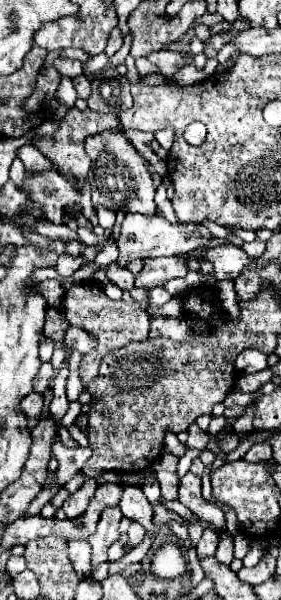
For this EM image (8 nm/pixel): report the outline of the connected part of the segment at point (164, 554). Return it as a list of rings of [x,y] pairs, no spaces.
[[[164,544],[156,550],[152,568],[150,568],[158,578],[164,580],[174,580],[186,572],[186,560],[178,544]]]

